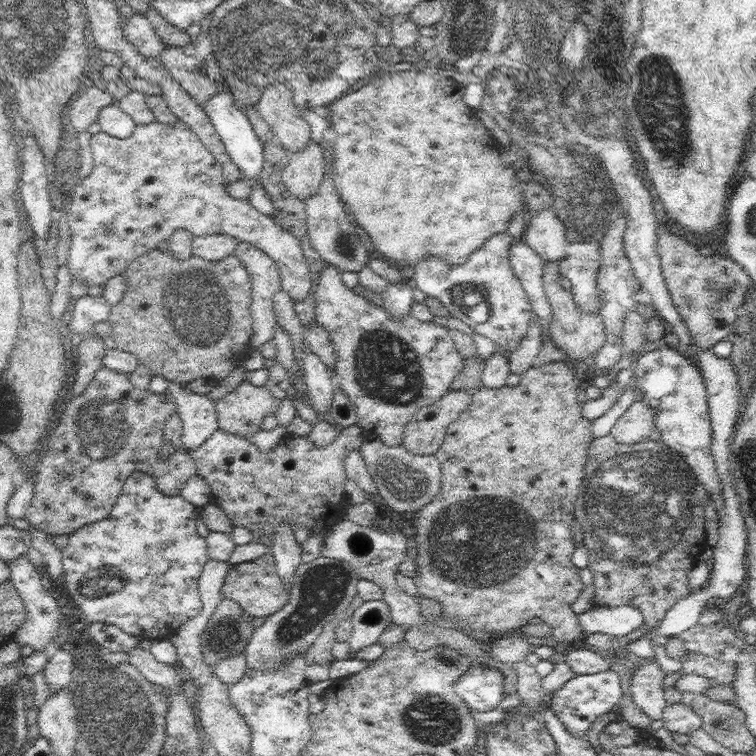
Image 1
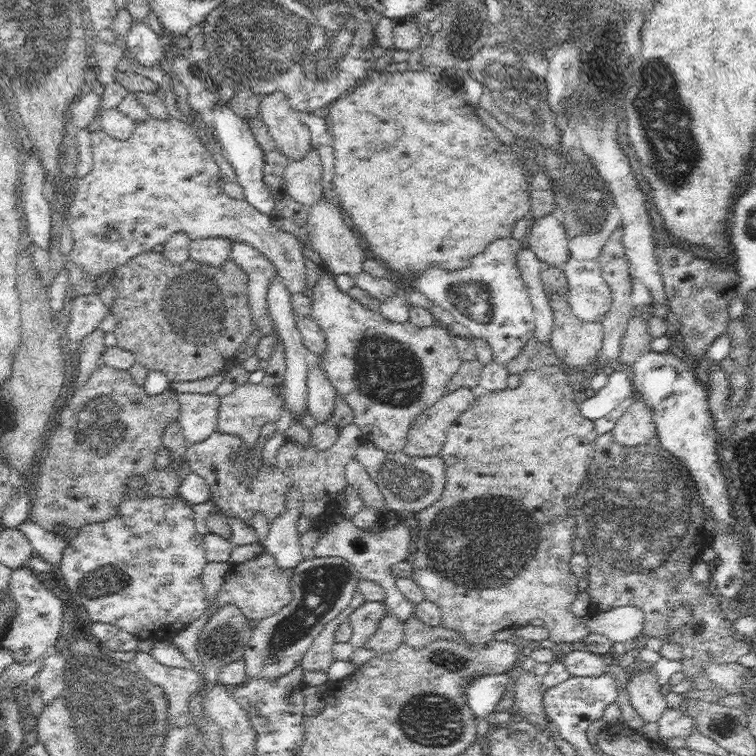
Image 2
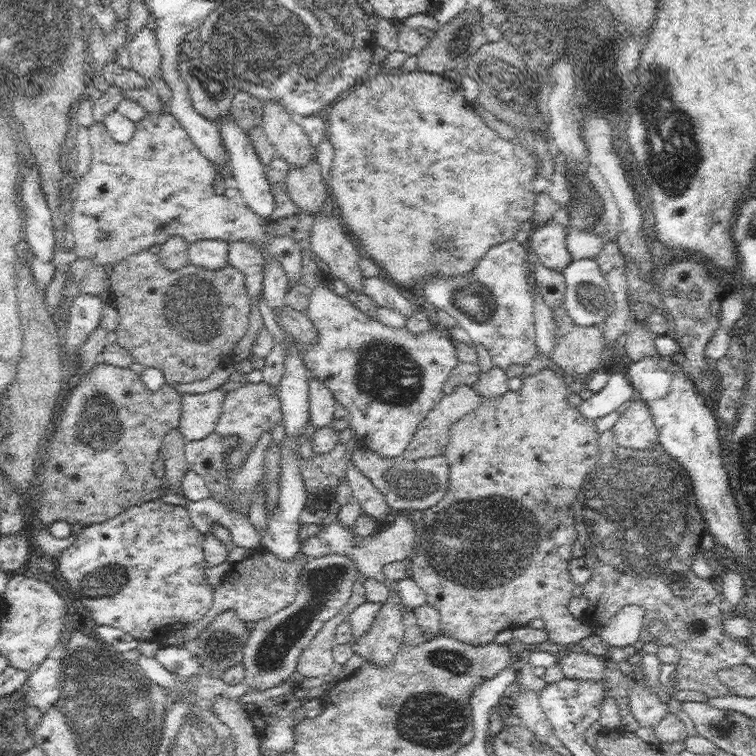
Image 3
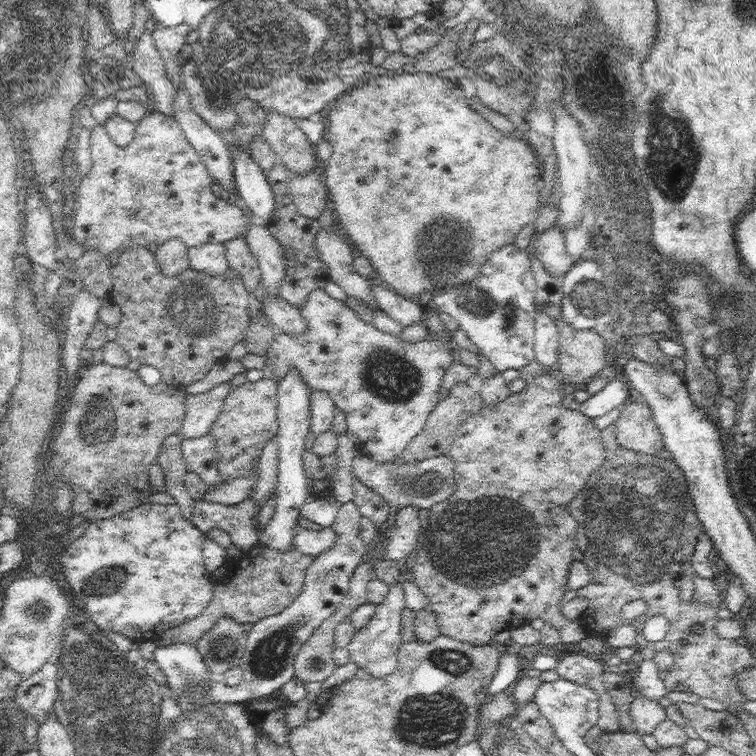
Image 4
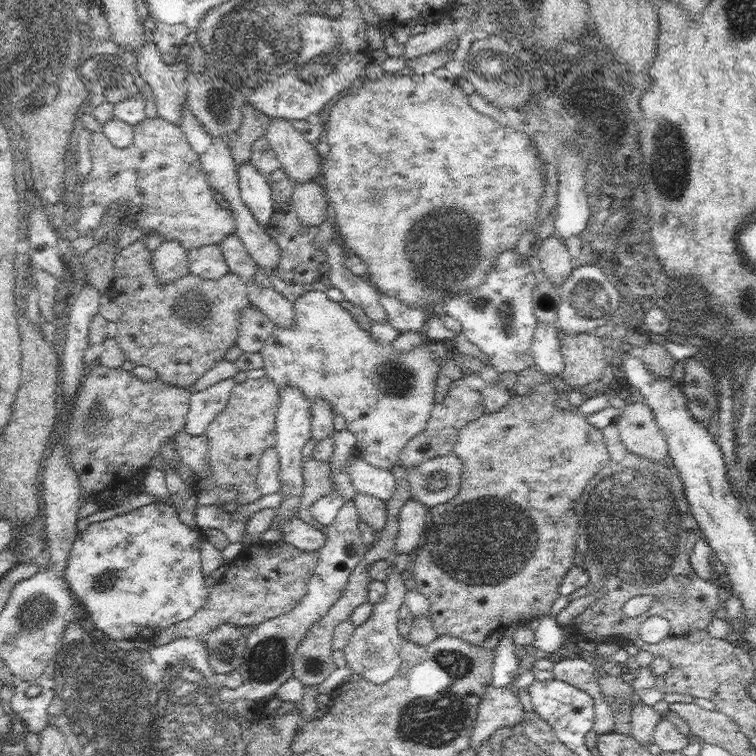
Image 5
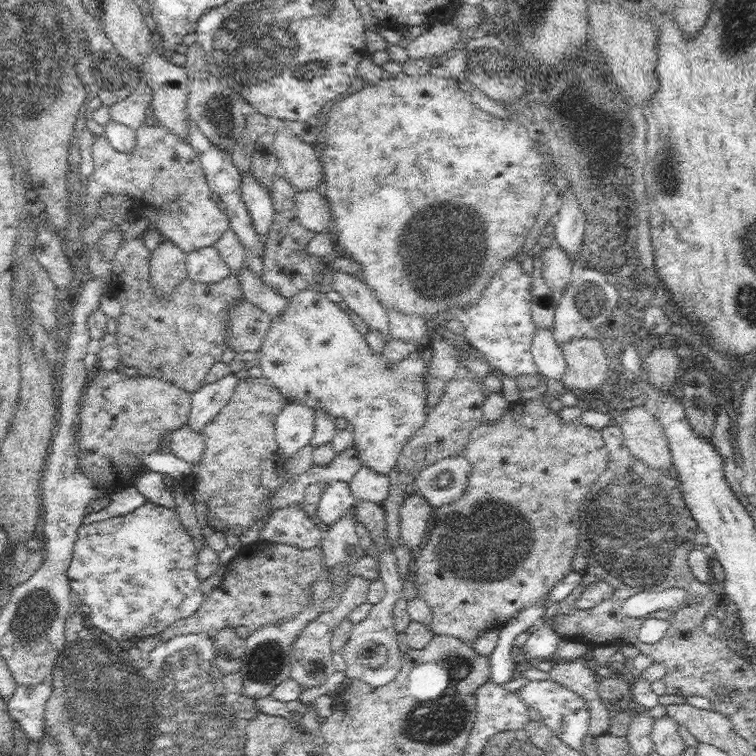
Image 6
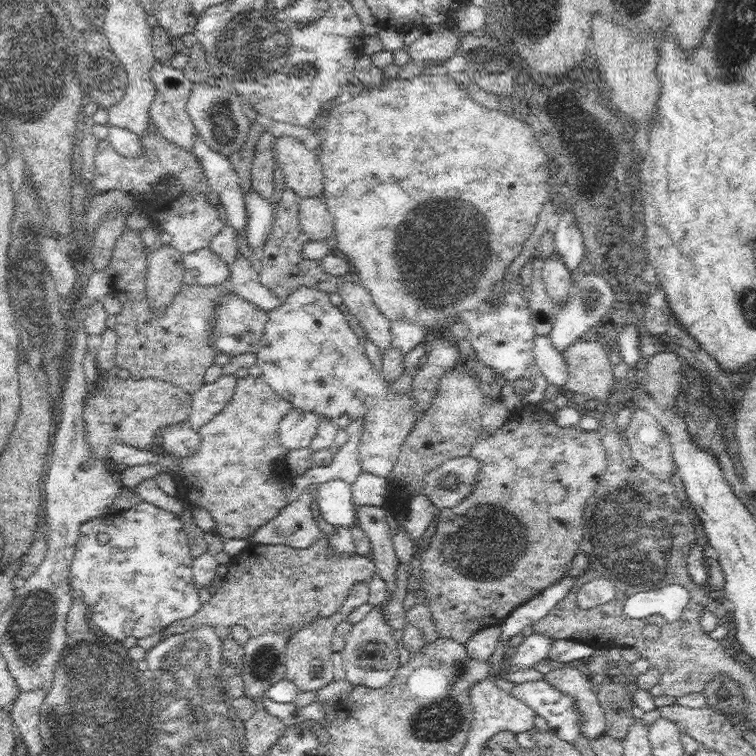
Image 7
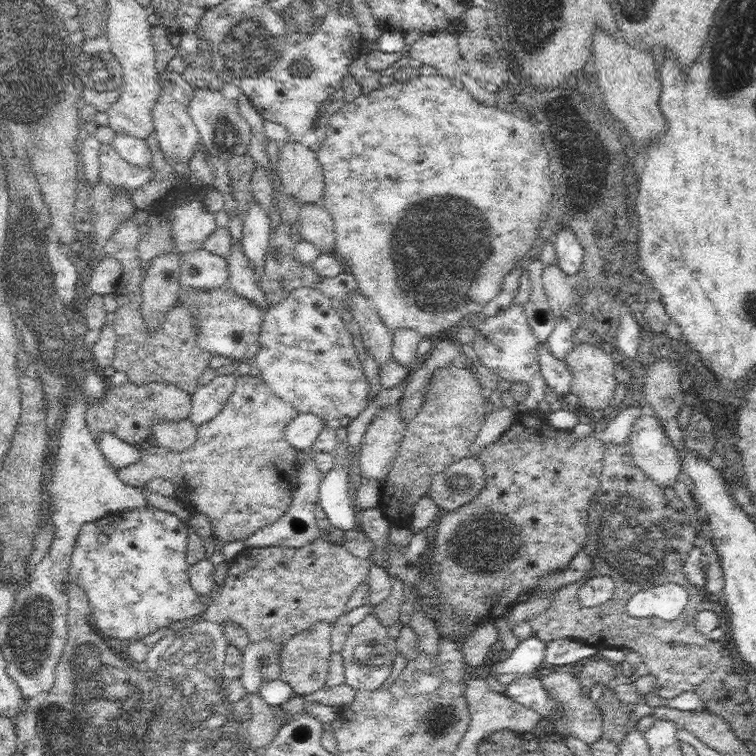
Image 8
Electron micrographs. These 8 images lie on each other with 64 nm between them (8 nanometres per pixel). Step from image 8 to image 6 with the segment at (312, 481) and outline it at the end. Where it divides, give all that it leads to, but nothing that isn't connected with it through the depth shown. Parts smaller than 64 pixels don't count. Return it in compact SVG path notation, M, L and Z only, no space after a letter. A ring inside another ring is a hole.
M296 503L275 509L259 532L259 539L306 550L320 544L321 535L322 531L303 506Z

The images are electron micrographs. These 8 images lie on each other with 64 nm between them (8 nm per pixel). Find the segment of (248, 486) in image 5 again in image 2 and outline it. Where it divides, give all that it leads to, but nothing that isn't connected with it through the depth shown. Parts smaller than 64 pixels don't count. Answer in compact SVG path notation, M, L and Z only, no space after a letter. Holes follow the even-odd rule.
M246 383L236 387L232 394L219 398L217 430L226 434L237 436L241 439L241 448L251 450L256 445L260 436L260 430L264 424L276 423L283 413L285 404L283 396L278 396L272 388L260 384Z

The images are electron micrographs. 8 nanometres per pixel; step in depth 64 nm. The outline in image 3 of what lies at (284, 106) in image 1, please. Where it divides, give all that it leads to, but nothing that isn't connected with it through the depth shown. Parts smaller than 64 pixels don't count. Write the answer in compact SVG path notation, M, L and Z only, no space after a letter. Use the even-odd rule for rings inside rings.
M268 100L263 104L263 131L272 143L276 155L283 158L289 166L306 166L315 156L308 133L298 124L294 115L286 112L279 100Z

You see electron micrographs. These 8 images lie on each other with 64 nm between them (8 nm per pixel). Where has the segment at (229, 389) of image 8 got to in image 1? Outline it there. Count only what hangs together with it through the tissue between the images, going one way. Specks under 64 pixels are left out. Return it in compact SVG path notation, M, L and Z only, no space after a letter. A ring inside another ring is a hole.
M166 380L166 393L176 404L178 415L182 420L182 442L185 449L199 447L219 428L215 402L208 396L192 393L180 383Z

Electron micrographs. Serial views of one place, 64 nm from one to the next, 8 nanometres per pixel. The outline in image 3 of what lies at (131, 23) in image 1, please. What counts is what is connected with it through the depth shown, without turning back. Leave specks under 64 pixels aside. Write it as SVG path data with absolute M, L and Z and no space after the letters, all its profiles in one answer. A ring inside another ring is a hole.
M144 27L143 30L130 34L130 38L126 44L130 52L130 68L152 81L153 91L163 102L165 110L170 105L172 93L162 76L161 50L158 48L156 35L149 27Z

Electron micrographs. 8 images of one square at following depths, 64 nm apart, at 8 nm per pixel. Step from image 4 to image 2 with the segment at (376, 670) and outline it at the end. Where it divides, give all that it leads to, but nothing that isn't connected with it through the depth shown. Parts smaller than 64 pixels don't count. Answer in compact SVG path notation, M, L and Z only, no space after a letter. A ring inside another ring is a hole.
M386 611L378 630L365 640L364 648L376 650L377 656L395 652L403 644L405 624L402 623L392 611Z

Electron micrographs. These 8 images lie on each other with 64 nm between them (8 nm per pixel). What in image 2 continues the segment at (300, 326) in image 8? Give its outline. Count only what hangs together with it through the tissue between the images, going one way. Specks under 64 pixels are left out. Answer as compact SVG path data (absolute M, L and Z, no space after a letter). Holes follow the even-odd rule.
M326 270L311 296L311 317L326 335L326 354L317 359L320 369L336 390L337 397L344 399L354 410L353 423L360 429L363 441L371 442L384 452L404 450L414 421L446 395L445 388L450 378L460 370L463 361L458 356L448 327L437 322L427 328L418 328L408 321L394 324L347 292L340 291L334 281L335 276Z

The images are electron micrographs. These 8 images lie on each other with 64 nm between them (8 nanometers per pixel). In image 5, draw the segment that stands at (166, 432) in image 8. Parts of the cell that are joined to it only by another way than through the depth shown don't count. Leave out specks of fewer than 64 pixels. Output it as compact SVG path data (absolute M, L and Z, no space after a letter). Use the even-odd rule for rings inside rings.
M182 429L173 437L176 452L182 463L186 463L193 475L201 480L210 474L209 442L204 435L191 435Z

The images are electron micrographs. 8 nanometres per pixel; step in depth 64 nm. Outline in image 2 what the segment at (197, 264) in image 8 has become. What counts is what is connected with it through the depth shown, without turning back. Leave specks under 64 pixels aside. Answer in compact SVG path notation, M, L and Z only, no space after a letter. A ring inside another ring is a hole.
M220 236L194 239L189 246L189 258L196 262L221 267L231 258L232 245L229 238Z

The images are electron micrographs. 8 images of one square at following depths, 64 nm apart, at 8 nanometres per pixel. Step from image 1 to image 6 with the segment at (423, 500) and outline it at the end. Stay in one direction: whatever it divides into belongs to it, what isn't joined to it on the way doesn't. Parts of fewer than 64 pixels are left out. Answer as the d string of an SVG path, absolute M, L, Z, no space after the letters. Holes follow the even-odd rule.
M462 454L439 460L420 471L414 479L416 494L424 495L433 507L456 502L466 489L472 471L470 465L471 462ZM360 466L358 473L352 477L349 488L355 500L369 500L382 505L382 501L388 496L390 480L386 475L380 475L368 467Z

